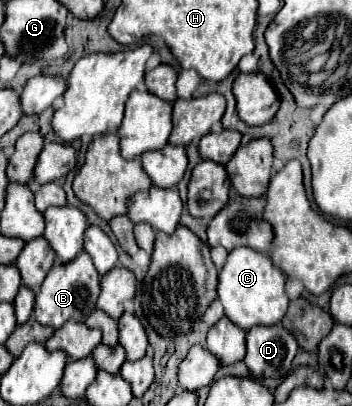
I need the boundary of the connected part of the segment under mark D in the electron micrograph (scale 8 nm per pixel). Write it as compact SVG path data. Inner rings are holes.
M258 325L246 335L244 363L256 379L286 377L298 353L298 341L282 325Z

